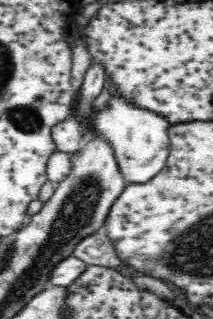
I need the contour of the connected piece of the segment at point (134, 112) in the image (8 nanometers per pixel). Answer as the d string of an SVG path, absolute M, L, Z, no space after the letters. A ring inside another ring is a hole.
M116 95L111 98L108 110L96 110L91 124L95 132L112 145L119 169L128 184L144 184L163 170L169 152L170 123L166 119L152 111L134 107Z

